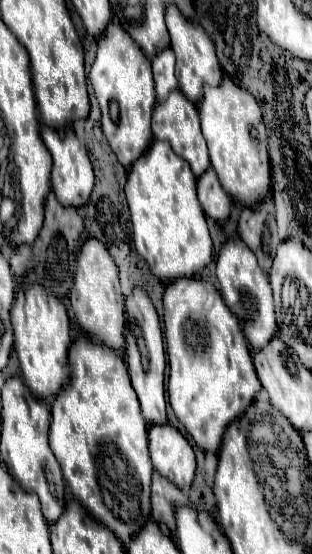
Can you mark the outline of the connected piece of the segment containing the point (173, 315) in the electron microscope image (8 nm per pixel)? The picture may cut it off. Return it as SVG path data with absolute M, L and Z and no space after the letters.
M183 277L163 293L163 325L171 409L197 447L215 453L227 425L245 413L261 389L239 321L211 283Z

